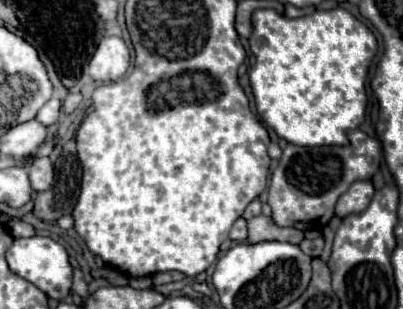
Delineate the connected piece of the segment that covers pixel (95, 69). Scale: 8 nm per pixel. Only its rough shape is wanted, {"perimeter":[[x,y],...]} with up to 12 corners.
{"perimeter":[[105,37],[91,63],[95,81],[117,81],[129,69],[129,47]]}

